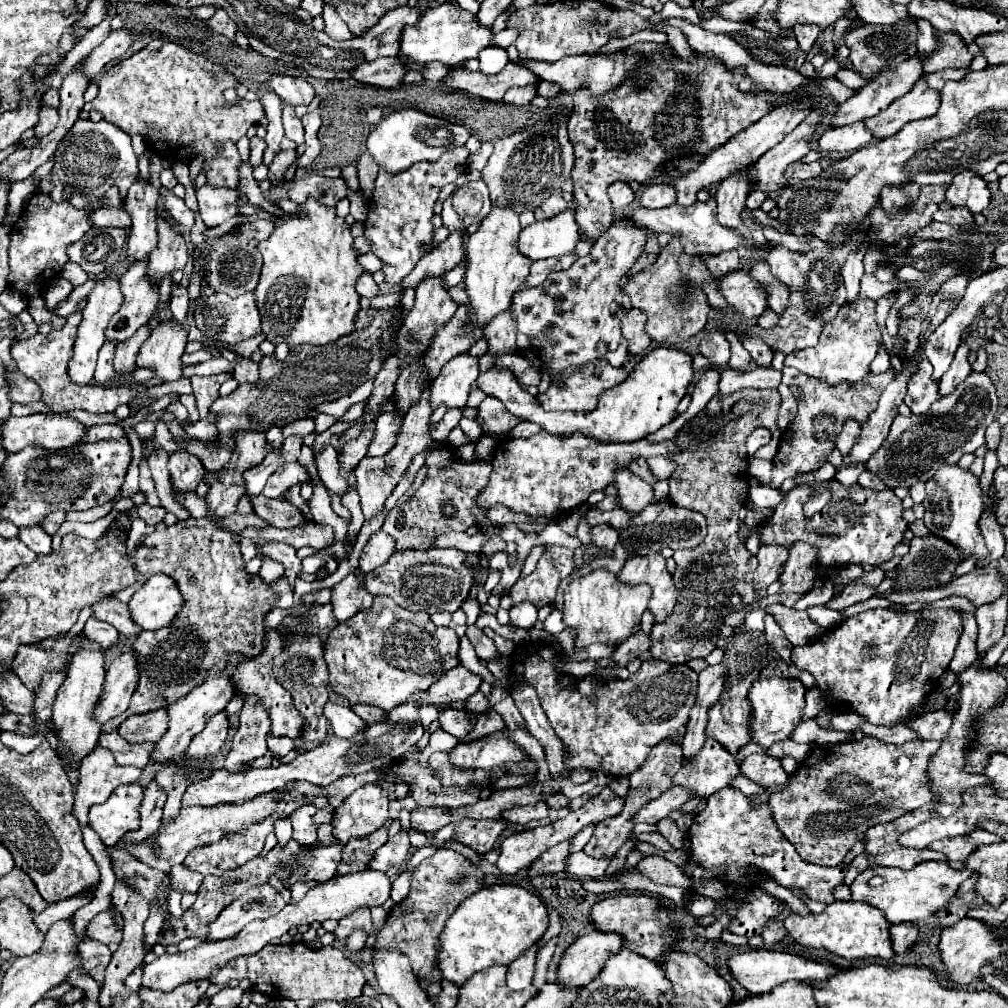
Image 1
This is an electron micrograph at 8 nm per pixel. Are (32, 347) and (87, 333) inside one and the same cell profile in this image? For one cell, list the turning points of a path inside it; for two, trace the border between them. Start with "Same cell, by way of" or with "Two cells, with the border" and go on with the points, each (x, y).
Two cells, with the border (81, 312), (83, 318), (78, 326), (73, 356), (69, 361), (67, 371), (70, 380), (75, 383), (81, 385), (93, 383)

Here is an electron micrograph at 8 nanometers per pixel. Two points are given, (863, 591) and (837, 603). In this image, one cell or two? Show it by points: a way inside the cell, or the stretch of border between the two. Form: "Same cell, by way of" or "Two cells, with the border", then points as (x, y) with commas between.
Same cell, by way of (838, 603)

